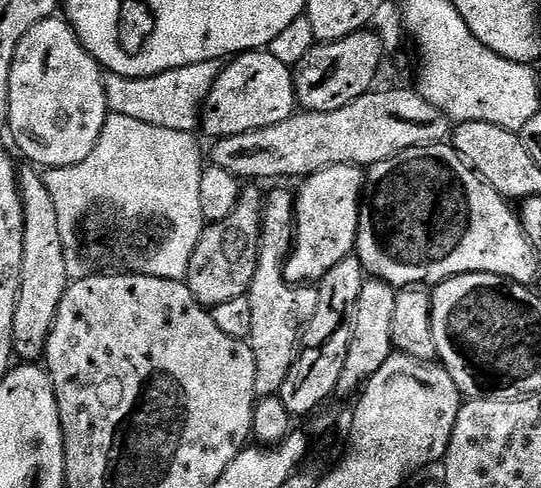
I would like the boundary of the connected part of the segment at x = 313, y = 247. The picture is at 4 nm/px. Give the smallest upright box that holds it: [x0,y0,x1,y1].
[285,165,365,285]

